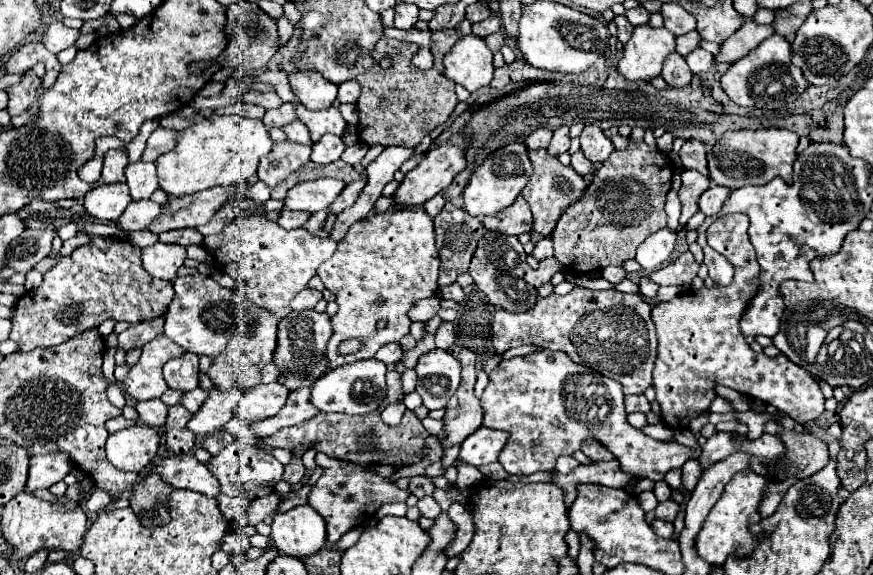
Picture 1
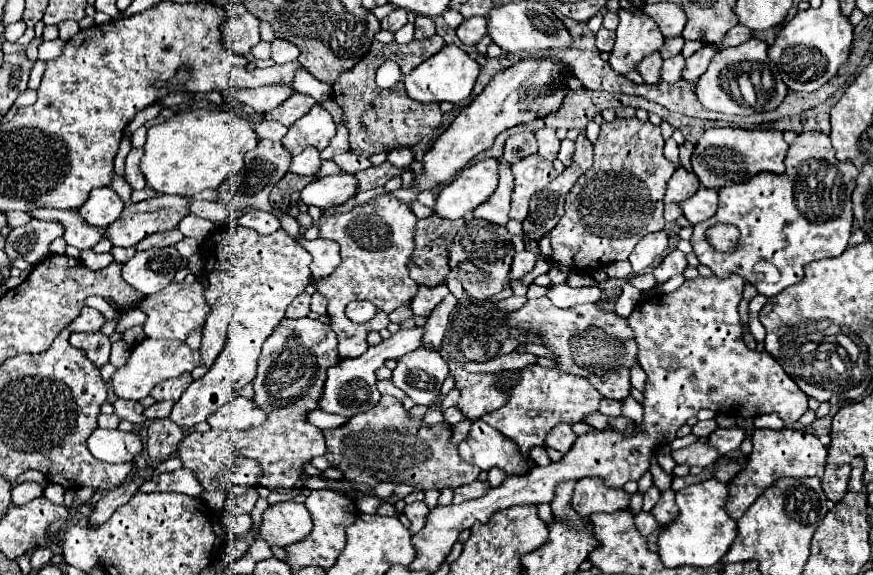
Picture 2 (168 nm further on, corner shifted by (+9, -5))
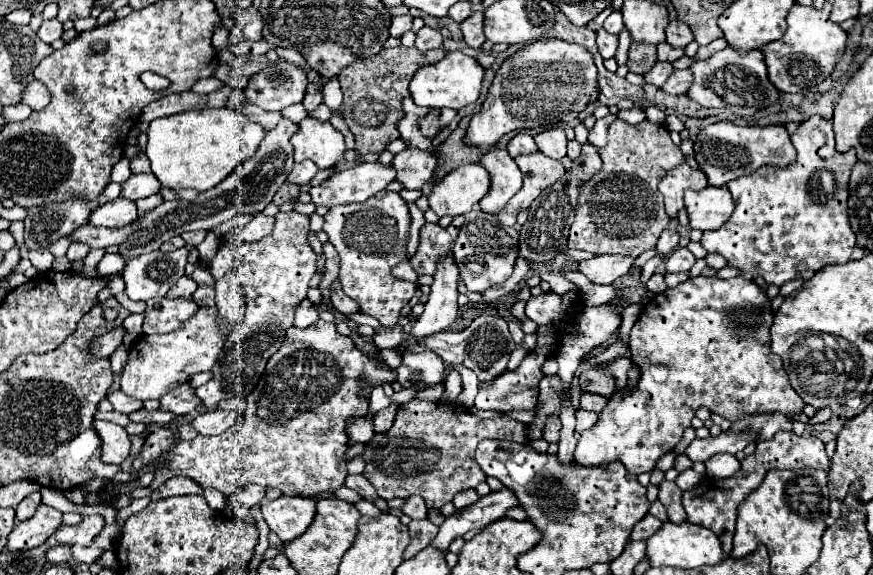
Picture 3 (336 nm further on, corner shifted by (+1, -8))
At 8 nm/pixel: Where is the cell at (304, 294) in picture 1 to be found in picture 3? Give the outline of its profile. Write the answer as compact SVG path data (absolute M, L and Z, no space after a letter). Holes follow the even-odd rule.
M303 299L303 303L299 303L299 307L295 311L295 327L301 327L301 329L311 327L317 319L319 319L317 307L309 299Z

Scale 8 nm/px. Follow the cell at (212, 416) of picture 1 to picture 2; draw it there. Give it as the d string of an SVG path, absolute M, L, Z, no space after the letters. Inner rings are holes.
M217 226L215 234L203 244L203 252L207 258L205 268L209 278L205 300L211 307L228 305L233 308L233 313L223 352L203 378L191 382L191 386L175 404L173 414L169 416L177 426L185 430L195 428L195 424L199 422L205 422L211 412L237 398L239 388L255 378L261 344L283 320L285 308L291 304L291 300L301 294L311 282L311 254L283 228L269 236L263 236L245 226Z

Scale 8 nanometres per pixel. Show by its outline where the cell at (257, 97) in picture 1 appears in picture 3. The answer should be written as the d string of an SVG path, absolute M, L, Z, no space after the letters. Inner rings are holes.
M281 61L255 73L247 85L247 101L259 105L265 111L283 111L285 107L303 101L307 89L307 73L289 63Z

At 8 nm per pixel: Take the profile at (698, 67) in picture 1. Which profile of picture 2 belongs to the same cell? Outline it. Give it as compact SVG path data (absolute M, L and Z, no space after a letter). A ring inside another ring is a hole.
M679 54L679 56L669 58L669 60L663 62L661 76L663 76L665 82L677 82L681 78L683 70L685 70L685 58L683 58L683 54Z

